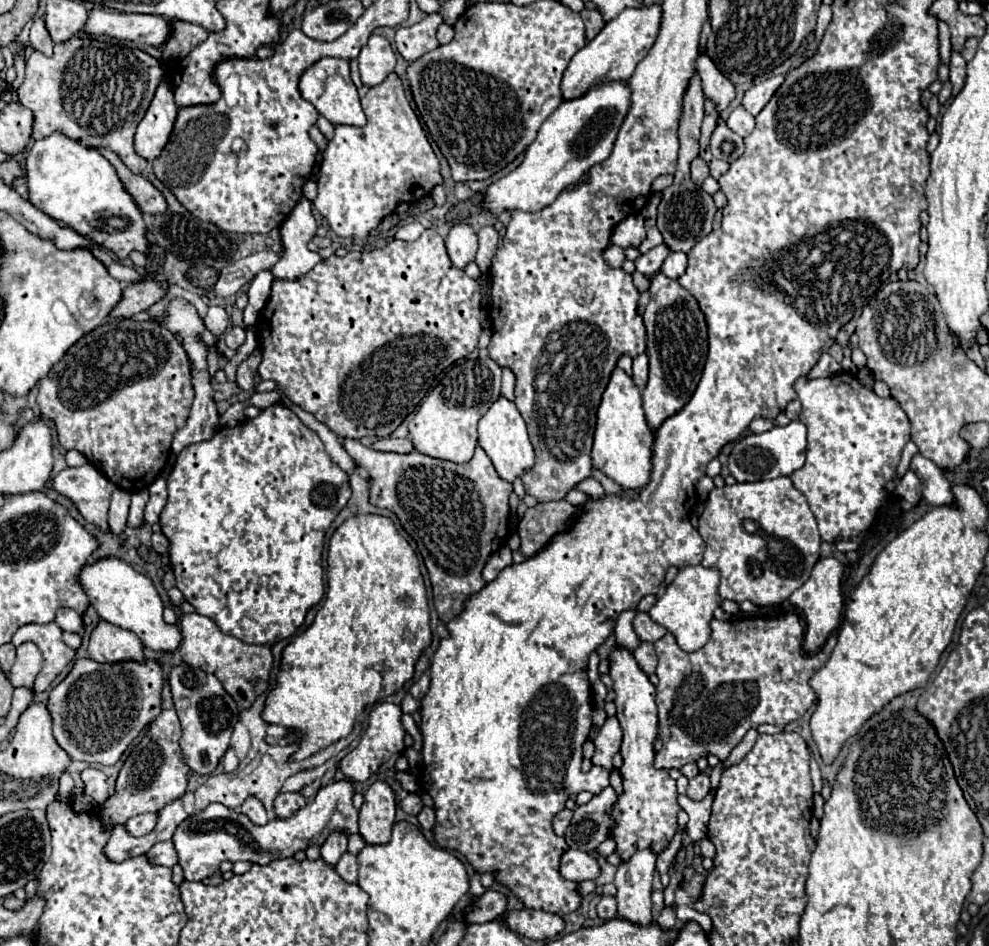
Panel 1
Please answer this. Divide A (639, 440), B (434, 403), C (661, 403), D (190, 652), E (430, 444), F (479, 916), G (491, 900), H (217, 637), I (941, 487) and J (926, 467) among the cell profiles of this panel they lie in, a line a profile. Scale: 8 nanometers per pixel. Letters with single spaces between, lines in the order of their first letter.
A
B E
C
D H
F G
I J

